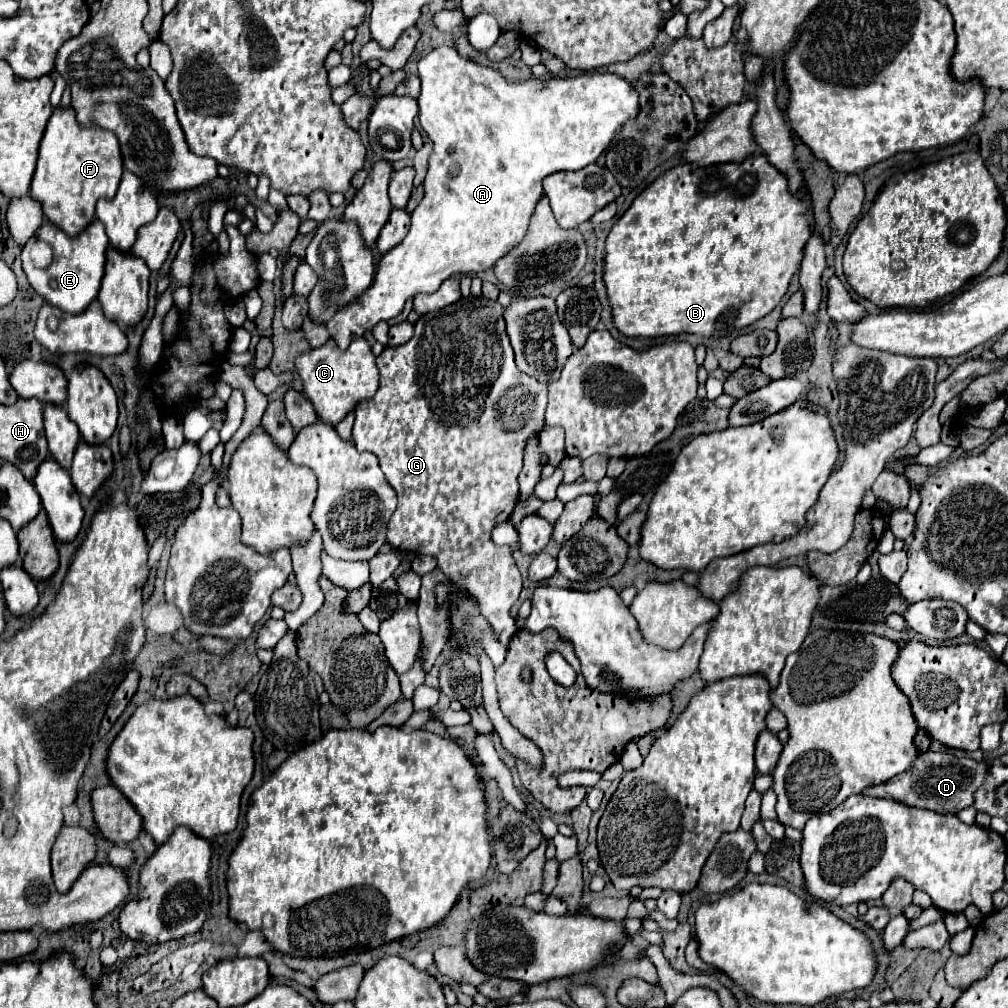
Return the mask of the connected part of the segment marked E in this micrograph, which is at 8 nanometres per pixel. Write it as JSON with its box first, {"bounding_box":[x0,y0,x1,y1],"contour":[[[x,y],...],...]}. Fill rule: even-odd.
{"bounding_box":[23,220,109,314],"contour":[[[95,220],[93,226],[89,226],[89,230],[83,230],[81,234],[77,234],[77,238],[69,238],[69,234],[57,230],[57,226],[53,226],[51,222],[45,222],[37,230],[35,238],[41,238],[51,244],[53,262],[45,270],[35,268],[27,254],[29,248],[27,246],[23,248],[23,270],[25,270],[31,286],[53,306],[57,306],[69,314],[83,312],[89,306],[89,302],[93,302],[99,294],[103,268],[105,268],[105,252],[109,248],[109,240],[105,238],[105,226],[101,226],[101,222]]]}

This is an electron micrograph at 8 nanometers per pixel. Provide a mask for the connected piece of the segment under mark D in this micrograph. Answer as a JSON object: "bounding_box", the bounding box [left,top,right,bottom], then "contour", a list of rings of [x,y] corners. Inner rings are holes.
{"bounding_box":[865,750,987,814],"contour":[[[927,750],[917,754],[913,766],[905,770],[905,774],[899,774],[897,778],[891,778],[881,786],[869,786],[869,790],[865,790],[865,796],[883,796],[921,810],[933,810],[939,814],[957,814],[959,810],[973,804],[973,794],[983,784],[985,774],[987,774],[985,762],[975,762],[971,758],[957,758],[947,752]]]}

